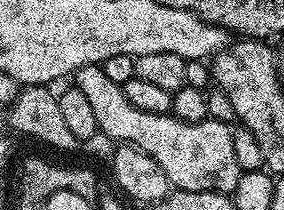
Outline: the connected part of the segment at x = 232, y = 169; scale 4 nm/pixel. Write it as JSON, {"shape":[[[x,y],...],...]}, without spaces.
{"shape":[[[98,64],[78,68],[73,80],[90,103],[97,117],[99,132],[114,142],[132,144],[137,150],[149,154],[149,158],[165,170],[165,178],[169,178],[172,189],[180,192],[234,193],[241,173],[233,154],[233,138],[228,125],[214,118],[181,122],[170,114],[145,114],[145,110],[137,110],[137,106],[129,102],[122,84],[109,82],[105,70]]]}

